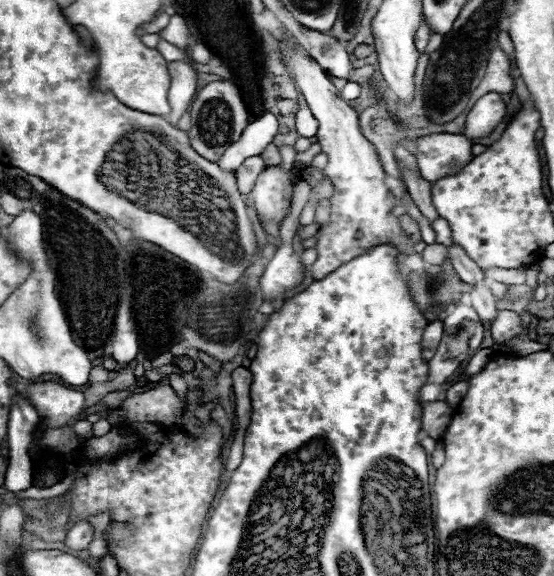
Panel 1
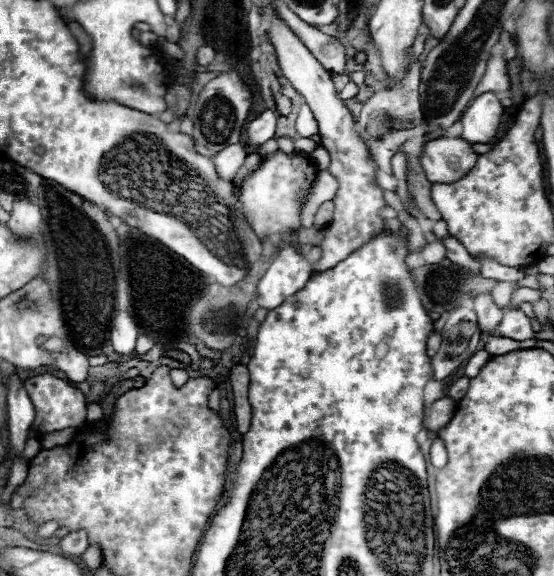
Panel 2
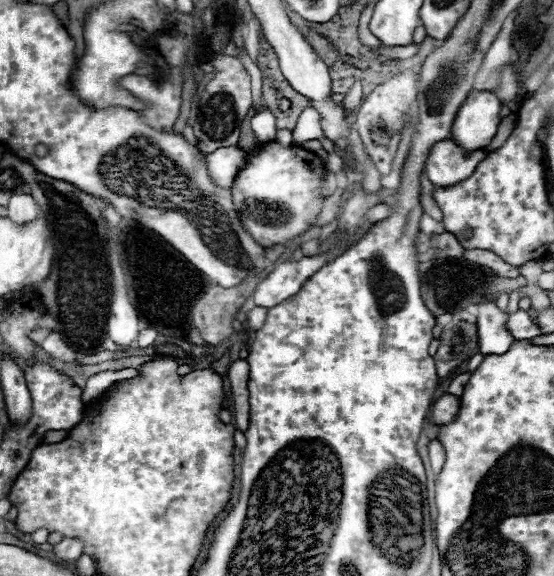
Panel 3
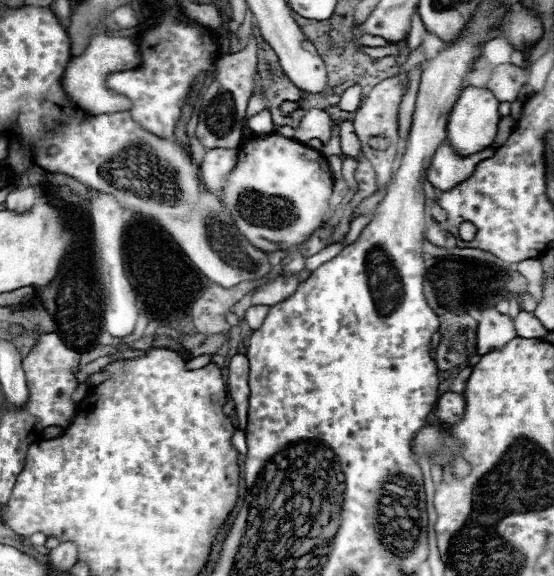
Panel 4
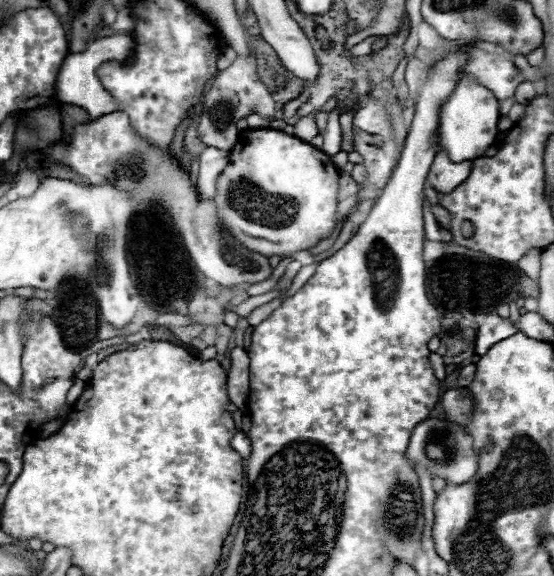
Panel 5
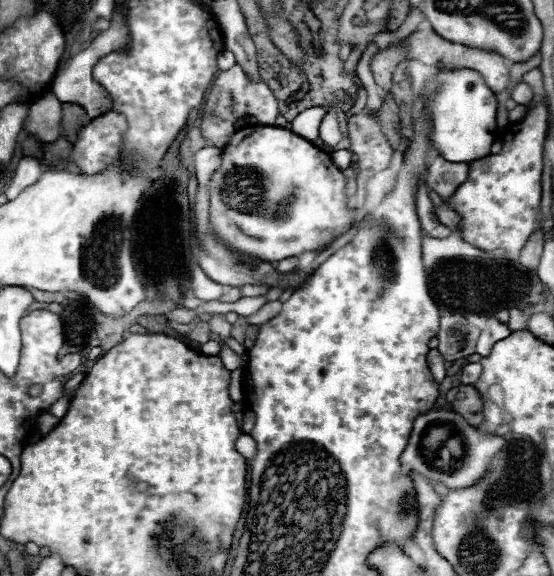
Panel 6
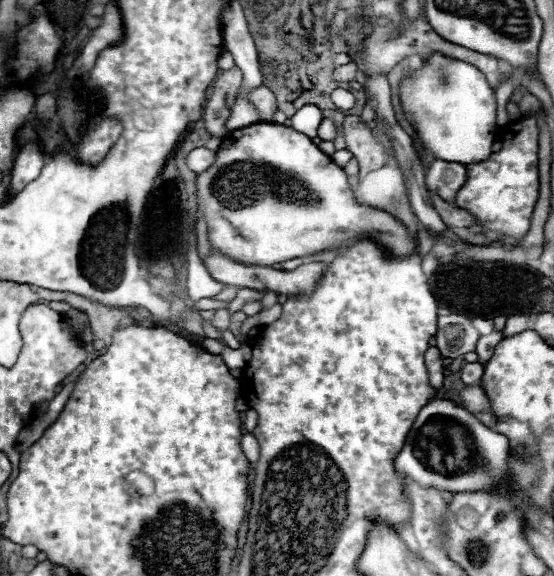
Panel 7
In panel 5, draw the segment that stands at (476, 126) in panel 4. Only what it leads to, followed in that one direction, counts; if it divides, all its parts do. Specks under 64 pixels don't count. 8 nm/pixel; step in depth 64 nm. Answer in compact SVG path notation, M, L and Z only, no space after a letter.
M460 74L450 98L440 108L440 148L444 148L452 162L464 162L484 156L484 152L494 144L498 134L498 100L486 86L478 84L470 74Z

